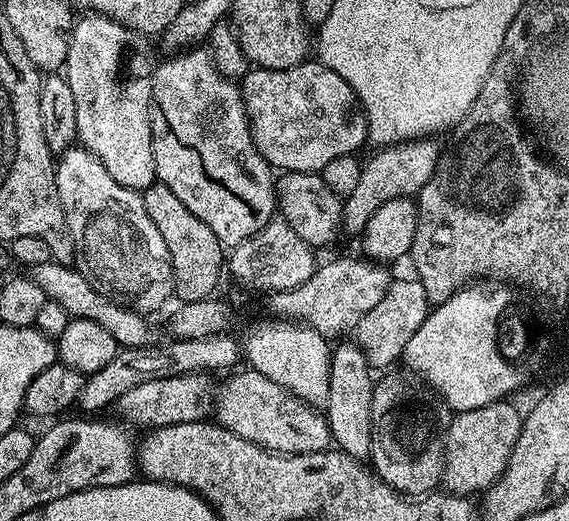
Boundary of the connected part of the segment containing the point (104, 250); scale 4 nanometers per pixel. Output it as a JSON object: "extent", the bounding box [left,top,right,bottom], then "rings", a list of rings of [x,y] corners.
{"extent":[56,145,173,313],"rings":[[[80,145],[59,158],[56,184],[72,238],[74,266],[102,297],[110,297],[110,301],[141,313],[156,311],[168,298],[173,298],[170,253],[162,233],[158,233],[158,225],[146,213],[141,192],[118,185],[106,173],[106,165]]]}

